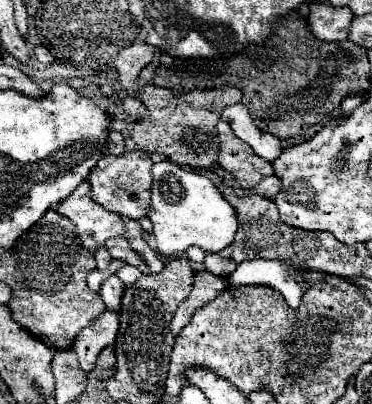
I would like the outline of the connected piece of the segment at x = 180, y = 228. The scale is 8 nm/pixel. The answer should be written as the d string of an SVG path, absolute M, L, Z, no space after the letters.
M169 159L157 161L151 167L151 173L153 187L147 217L153 223L157 249L163 255L183 255L191 245L197 245L203 251L219 253L233 243L237 231L235 209L223 199L217 185L209 177L195 171L185 171L185 167L175 165Z

